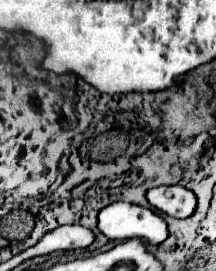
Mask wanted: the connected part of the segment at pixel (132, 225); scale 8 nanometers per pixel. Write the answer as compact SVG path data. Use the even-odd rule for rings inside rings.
M129 202L103 208L99 212L99 230L109 240L143 238L149 244L161 244L167 238L167 222L157 212Z

